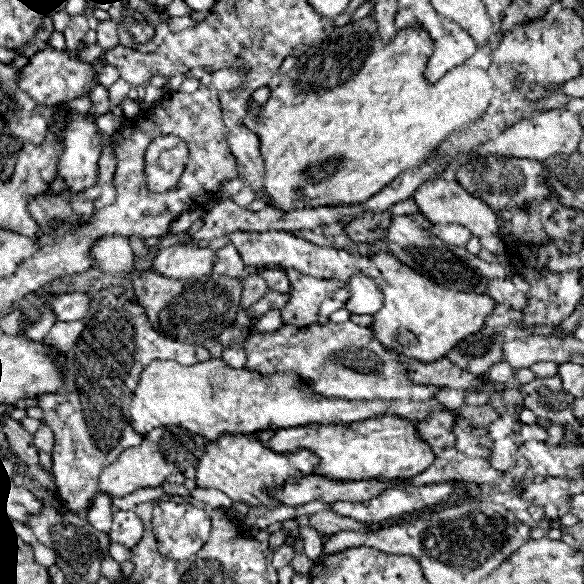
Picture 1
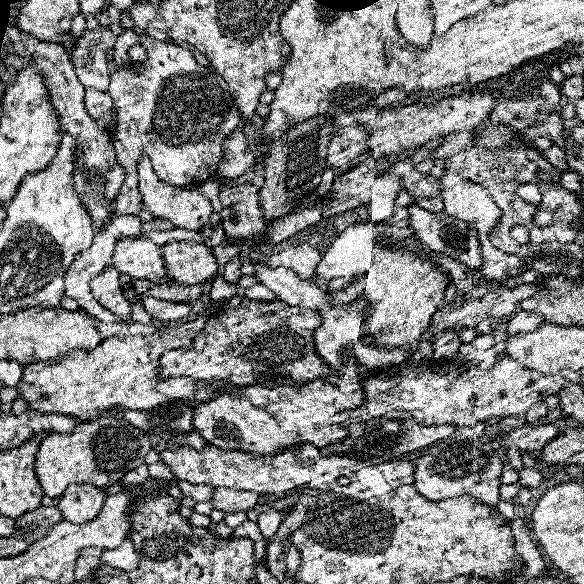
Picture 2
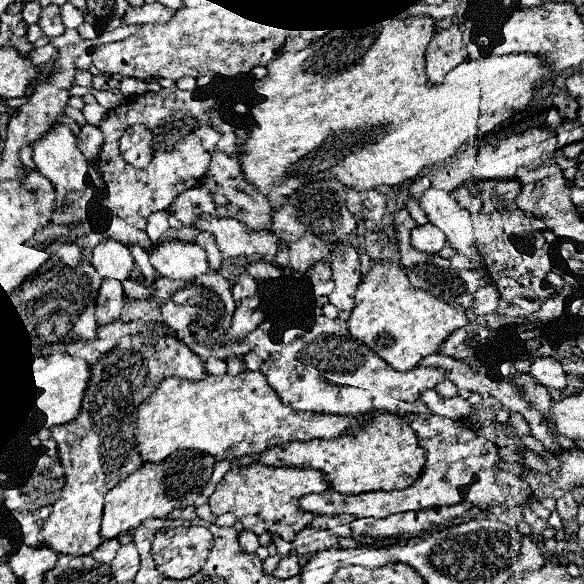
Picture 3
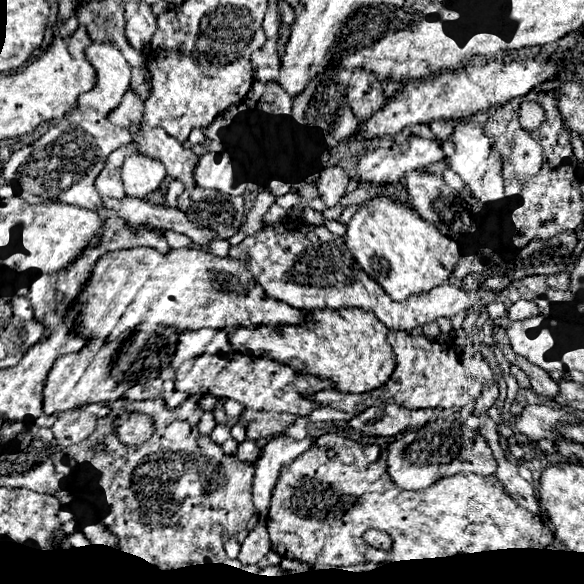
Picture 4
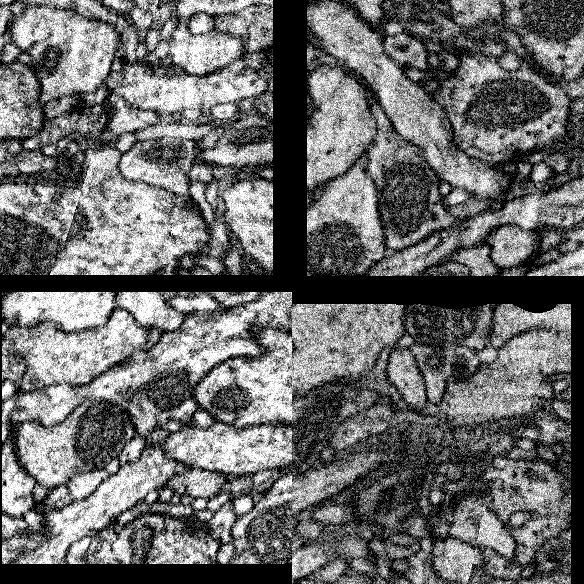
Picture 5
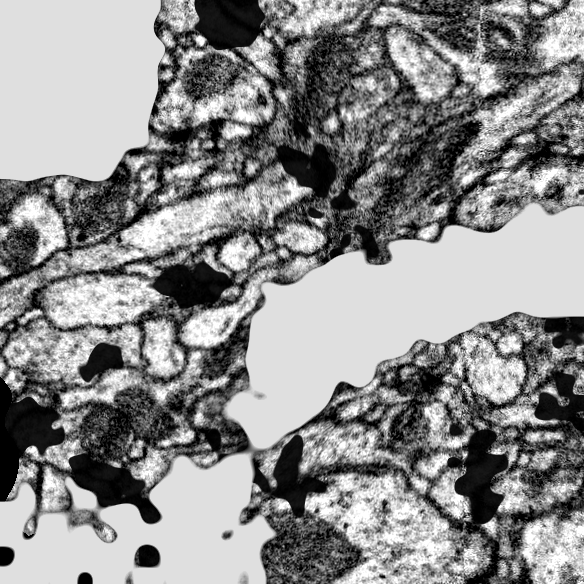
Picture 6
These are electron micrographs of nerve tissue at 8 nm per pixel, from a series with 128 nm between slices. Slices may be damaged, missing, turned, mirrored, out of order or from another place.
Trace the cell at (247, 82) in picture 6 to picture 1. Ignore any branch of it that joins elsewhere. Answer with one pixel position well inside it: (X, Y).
(196, 116)

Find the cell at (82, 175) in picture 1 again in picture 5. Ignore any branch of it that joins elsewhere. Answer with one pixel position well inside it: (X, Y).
(339, 238)

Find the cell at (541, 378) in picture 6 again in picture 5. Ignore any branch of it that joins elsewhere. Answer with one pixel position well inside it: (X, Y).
(262, 28)

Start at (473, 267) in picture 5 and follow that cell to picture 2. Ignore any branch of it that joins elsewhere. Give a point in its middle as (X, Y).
(139, 258)

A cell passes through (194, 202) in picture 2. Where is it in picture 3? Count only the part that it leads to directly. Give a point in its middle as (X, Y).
(232, 238)

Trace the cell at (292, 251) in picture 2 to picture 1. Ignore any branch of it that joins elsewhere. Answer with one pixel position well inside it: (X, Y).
(367, 292)

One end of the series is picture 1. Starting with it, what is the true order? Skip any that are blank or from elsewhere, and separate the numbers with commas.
1, 3, 4, 2, 5, 6

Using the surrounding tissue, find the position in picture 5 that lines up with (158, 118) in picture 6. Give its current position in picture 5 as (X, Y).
(460, 130)

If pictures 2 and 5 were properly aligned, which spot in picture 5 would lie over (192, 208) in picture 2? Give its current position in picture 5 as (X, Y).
(506, 189)

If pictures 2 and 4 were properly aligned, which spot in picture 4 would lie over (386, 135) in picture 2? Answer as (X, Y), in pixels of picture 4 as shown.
(407, 99)

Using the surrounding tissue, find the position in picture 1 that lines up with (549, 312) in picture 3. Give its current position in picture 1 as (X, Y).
(581, 314)

